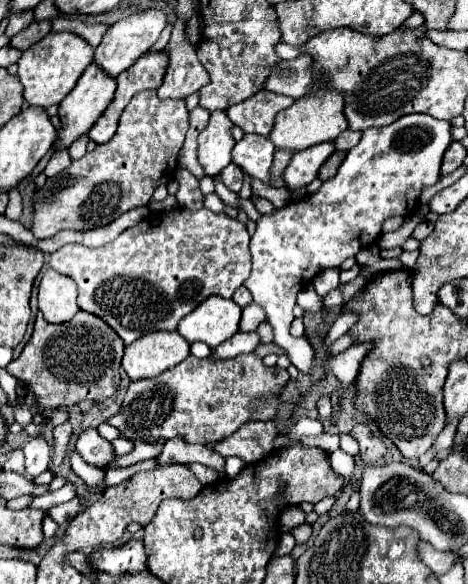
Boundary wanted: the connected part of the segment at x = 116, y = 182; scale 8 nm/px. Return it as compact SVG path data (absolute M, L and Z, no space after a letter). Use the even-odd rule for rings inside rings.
M151 89L139 91L121 113L119 129L111 141L97 145L95 151L85 153L79 161L71 161L71 165L63 171L63 175L49 177L43 187L33 191L33 197L31 197L33 221L29 227L31 233L37 239L49 239L63 229L89 231L89 229L109 225L129 209L147 205L149 199L153 197L153 191L163 181L171 179L171 175L175 175L177 153L183 145L187 129L189 129L189 109L185 107L183 99L163 101L157 97L157 91L151 91Z

